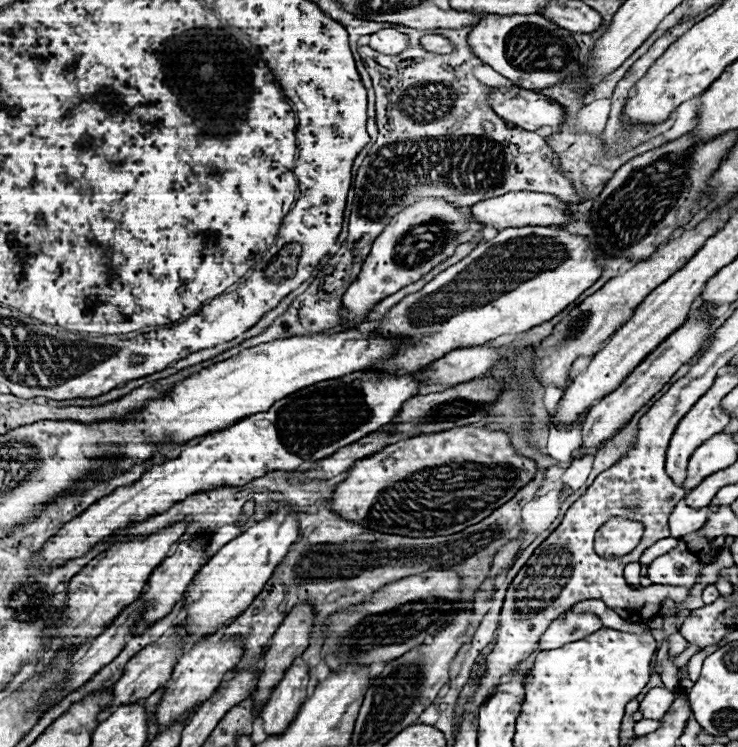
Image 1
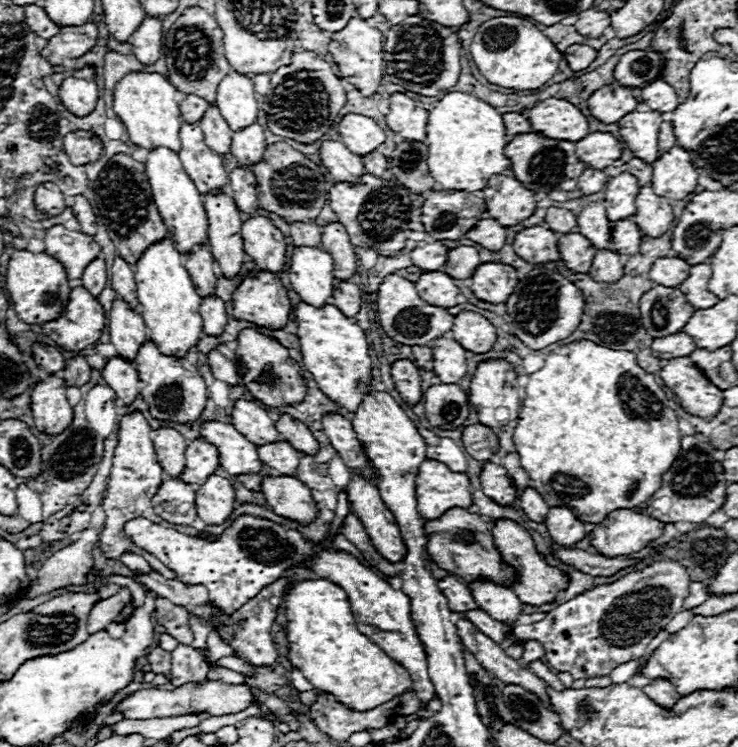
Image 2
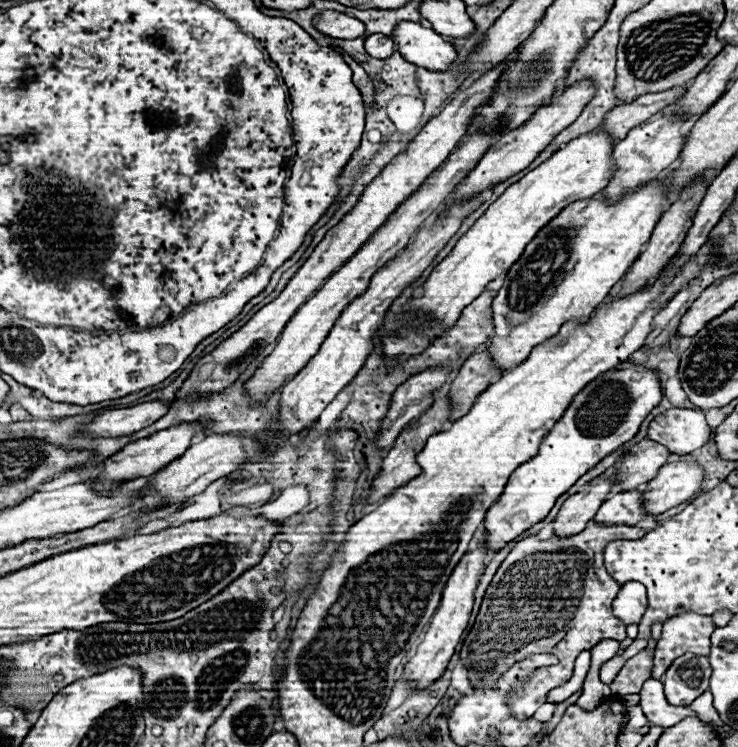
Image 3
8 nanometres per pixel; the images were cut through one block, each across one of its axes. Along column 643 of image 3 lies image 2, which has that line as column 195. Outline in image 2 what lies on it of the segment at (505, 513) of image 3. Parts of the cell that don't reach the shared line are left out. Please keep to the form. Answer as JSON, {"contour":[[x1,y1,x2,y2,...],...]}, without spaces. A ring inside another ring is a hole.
{"contour":[[146,340,144,346,140,346,134,364,140,378,140,396,148,404,148,412,152,418,162,422,178,422,178,424,192,424,200,418,200,414,206,408,208,392,194,364,190,364,186,358,178,360,160,354,158,346,150,340]]}

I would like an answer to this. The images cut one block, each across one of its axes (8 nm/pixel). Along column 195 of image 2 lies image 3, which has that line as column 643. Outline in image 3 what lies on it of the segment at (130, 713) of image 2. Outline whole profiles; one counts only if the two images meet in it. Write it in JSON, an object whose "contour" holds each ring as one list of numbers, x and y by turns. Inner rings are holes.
{"contour":[[646,680,644,686,642,686,642,692,640,692,640,706,646,714,646,718,656,724,656,726,664,726,664,728,670,728,674,724,678,724,682,718,688,718,688,716,696,716,694,710,690,708,682,708,682,706,670,706,664,698,664,692,662,692,662,682,660,680]]}

